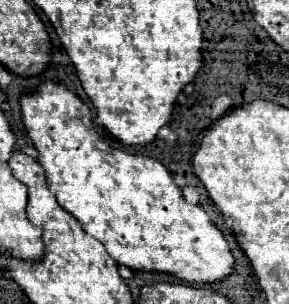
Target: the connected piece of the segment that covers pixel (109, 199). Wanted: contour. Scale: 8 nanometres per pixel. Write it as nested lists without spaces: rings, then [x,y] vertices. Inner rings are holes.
[[[45,81],[35,93],[21,97],[21,111],[27,133],[39,151],[39,163],[45,169],[49,189],[55,193],[59,205],[81,223],[85,233],[105,245],[117,265],[133,271],[169,273],[195,285],[217,283],[233,273],[235,259],[223,233],[211,223],[209,215],[199,205],[187,205],[181,189],[173,183],[171,173],[157,159],[113,149],[99,133],[95,133],[91,111],[75,93],[59,83]]]

